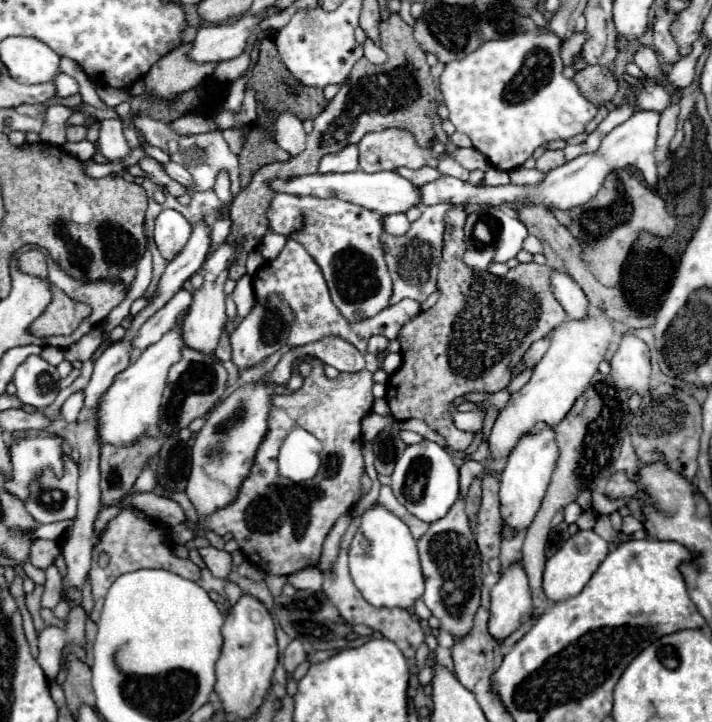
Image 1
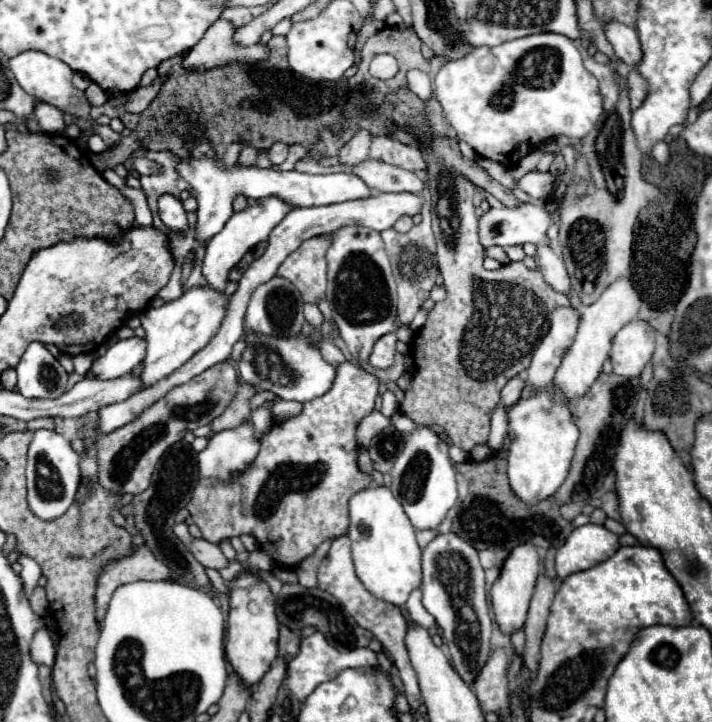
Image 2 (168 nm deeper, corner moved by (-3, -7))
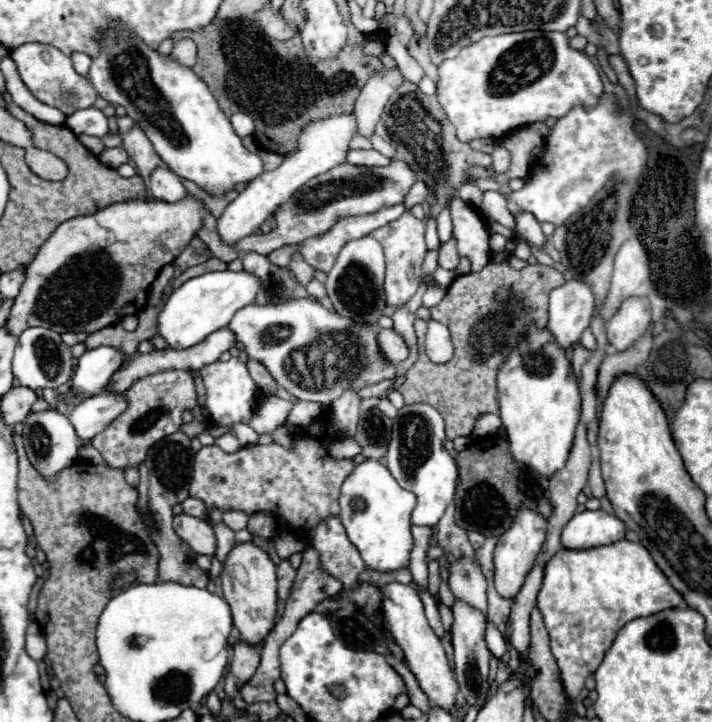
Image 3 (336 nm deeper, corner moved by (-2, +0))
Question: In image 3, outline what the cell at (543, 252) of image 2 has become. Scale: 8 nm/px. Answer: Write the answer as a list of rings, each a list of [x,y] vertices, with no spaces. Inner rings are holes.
[[[518,212],[518,216],[514,216],[516,220],[516,232],[526,240],[526,242],[532,242],[536,246],[544,246],[544,232],[540,228],[540,222],[534,220],[534,216],[530,216],[530,212]]]

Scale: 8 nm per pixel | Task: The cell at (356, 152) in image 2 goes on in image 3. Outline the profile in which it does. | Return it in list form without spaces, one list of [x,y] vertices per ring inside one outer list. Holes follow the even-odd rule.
[[[384,68],[384,72],[372,72],[368,82],[360,90],[354,106],[354,114],[358,118],[358,134],[366,138],[374,134],[384,104],[402,82],[404,78],[398,68]]]

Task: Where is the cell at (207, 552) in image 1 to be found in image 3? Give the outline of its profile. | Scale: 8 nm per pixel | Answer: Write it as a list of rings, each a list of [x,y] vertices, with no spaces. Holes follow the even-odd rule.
[[[178,514],[174,516],[174,530],[176,534],[188,542],[188,546],[196,552],[196,554],[206,554],[206,556],[214,556],[216,552],[216,536],[212,530],[212,524],[188,514]]]

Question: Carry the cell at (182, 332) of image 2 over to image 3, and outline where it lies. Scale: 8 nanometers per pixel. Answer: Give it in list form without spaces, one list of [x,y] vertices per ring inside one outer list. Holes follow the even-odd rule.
[[[224,270],[224,272],[208,272],[198,278],[190,278],[176,292],[170,294],[164,310],[158,314],[158,332],[174,350],[184,350],[200,344],[208,334],[228,326],[234,312],[252,304],[260,288],[258,276],[240,270]]]

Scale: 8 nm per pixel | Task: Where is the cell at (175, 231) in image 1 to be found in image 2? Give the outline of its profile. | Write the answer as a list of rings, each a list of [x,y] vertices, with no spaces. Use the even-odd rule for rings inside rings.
[[[163,195],[159,199],[159,217],[173,233],[185,233],[189,229],[187,213],[175,195]]]

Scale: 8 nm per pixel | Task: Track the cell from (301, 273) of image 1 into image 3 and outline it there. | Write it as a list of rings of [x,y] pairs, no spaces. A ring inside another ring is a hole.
[[[398,204],[398,206],[382,208],[382,210],[378,210],[376,214],[368,214],[368,216],[348,216],[348,218],[340,218],[326,234],[316,236],[316,238],[308,238],[308,240],[304,240],[302,244],[296,244],[296,246],[282,246],[282,248],[274,250],[274,252],[268,256],[268,260],[270,260],[272,264],[276,264],[276,266],[288,266],[290,256],[292,256],[294,252],[300,252],[312,268],[322,270],[322,272],[330,272],[330,268],[334,266],[334,262],[336,262],[336,258],[338,258],[338,252],[342,250],[342,246],[344,246],[346,242],[356,240],[356,238],[362,238],[362,236],[374,232],[376,228],[380,228],[380,226],[392,222],[392,220],[396,220],[396,218],[398,218],[400,214],[404,214],[404,212],[406,212],[406,206],[404,206],[404,204]]]

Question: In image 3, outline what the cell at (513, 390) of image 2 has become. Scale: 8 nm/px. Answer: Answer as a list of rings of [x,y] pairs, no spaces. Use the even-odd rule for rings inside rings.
[[[482,414],[482,416],[476,420],[472,434],[474,434],[476,438],[494,436],[500,426],[502,426],[502,420],[500,420],[498,414]]]

